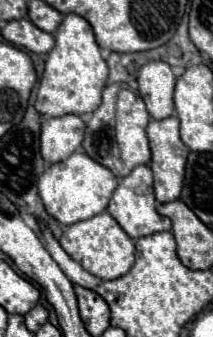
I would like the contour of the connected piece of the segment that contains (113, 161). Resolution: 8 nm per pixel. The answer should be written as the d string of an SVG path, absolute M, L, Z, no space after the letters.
M115 83L107 85L103 89L103 103L101 107L93 113L91 121L87 123L85 131L85 141L83 141L83 151L89 153L97 163L109 167L115 177L123 179L131 173L133 167L137 165L147 165L151 161L151 151L149 151L149 141L145 135L145 127L149 123L151 115L139 95L127 89L127 85Z

